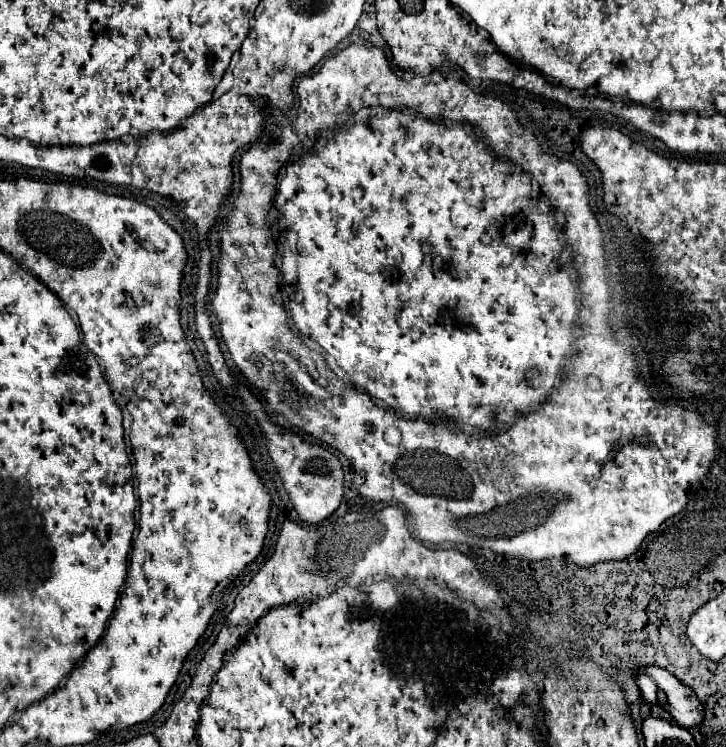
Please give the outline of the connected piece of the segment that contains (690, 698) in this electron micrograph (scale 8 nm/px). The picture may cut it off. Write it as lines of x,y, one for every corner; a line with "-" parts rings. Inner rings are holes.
644,666
636,670
636,676
642,698
670,712
676,724
690,728
702,722
702,704
674,674
658,666

